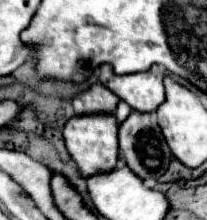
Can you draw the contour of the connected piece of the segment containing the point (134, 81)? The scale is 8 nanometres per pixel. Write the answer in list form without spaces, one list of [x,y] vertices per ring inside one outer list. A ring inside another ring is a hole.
[[[100,65],[98,81],[110,87],[120,99],[124,99],[136,111],[156,111],[156,107],[164,101],[164,85],[162,85],[162,69],[160,65],[152,65],[152,69],[144,73],[116,75],[112,65]]]

